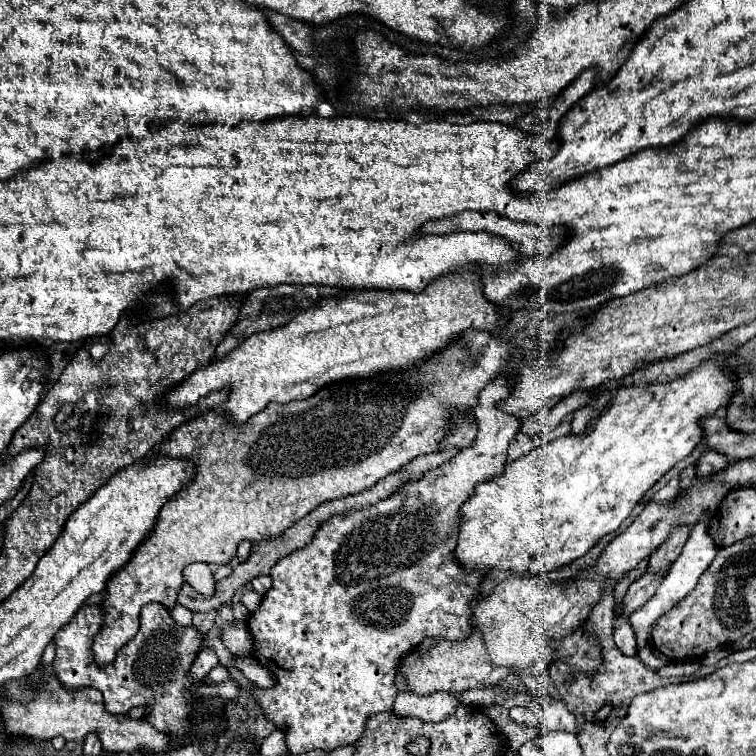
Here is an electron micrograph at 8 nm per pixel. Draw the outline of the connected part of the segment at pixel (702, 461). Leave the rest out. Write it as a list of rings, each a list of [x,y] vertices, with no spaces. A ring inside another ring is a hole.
[[[709,449],[705,451],[697,461],[695,461],[695,473],[697,475],[711,475],[711,473],[717,473],[717,471],[723,471],[725,467],[729,465],[729,457]]]

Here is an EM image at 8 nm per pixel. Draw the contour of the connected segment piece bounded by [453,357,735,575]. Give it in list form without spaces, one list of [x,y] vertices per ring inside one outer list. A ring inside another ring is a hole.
[[[717,357],[717,359],[709,359],[705,363],[701,363],[695,371],[691,371],[689,375],[685,375],[683,379],[677,379],[673,383],[665,383],[665,385],[651,385],[651,387],[619,387],[611,405],[605,409],[605,413],[597,419],[593,419],[587,425],[587,431],[583,435],[565,435],[559,439],[549,441],[543,447],[533,449],[529,455],[515,459],[513,463],[507,463],[503,473],[499,477],[493,477],[489,481],[483,481],[479,485],[475,485],[473,495],[467,499],[467,503],[461,507],[459,515],[459,535],[457,535],[457,547],[453,551],[457,563],[467,571],[467,573],[487,573],[487,571],[515,571],[515,573],[531,573],[531,575],[539,575],[539,573],[551,573],[563,565],[569,565],[571,561],[583,557],[603,535],[613,533],[633,511],[633,507],[639,503],[639,499],[645,495],[645,491],[649,491],[675,463],[679,463],[681,459],[685,459],[701,441],[703,437],[703,429],[699,425],[699,419],[713,415],[719,407],[725,407],[731,399],[731,393],[735,393],[735,379],[731,375],[727,375],[723,371],[723,361],[727,357]]]

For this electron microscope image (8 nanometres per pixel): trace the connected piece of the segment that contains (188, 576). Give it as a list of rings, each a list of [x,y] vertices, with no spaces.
[[[191,563],[187,565],[187,569],[183,569],[183,577],[185,583],[191,585],[193,589],[197,589],[203,595],[211,595],[215,581],[213,581],[213,571],[209,569],[207,563]]]

